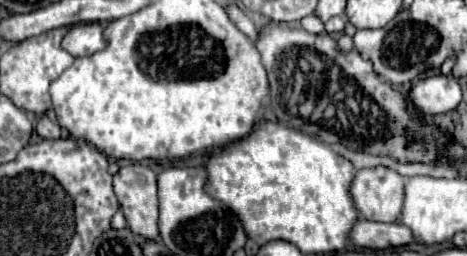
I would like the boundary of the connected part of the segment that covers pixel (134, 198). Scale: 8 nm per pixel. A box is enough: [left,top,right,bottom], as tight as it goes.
[114,164,158,238]

